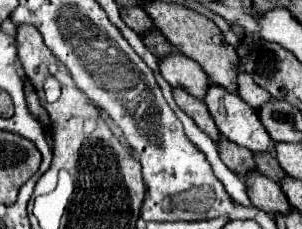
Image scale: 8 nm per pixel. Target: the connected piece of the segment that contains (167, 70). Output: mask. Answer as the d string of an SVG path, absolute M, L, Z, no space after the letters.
M173 52L171 56L161 60L161 74L173 88L183 88L193 98L201 98L207 94L207 88L211 86L209 76L203 72L203 68L193 62L191 58L183 56L181 52Z

